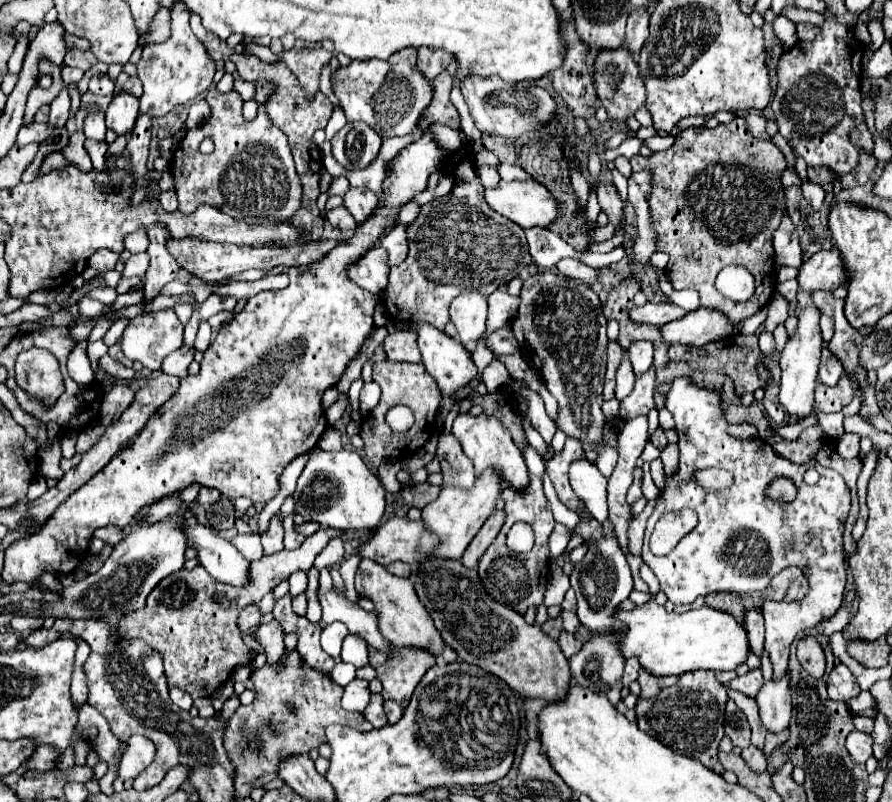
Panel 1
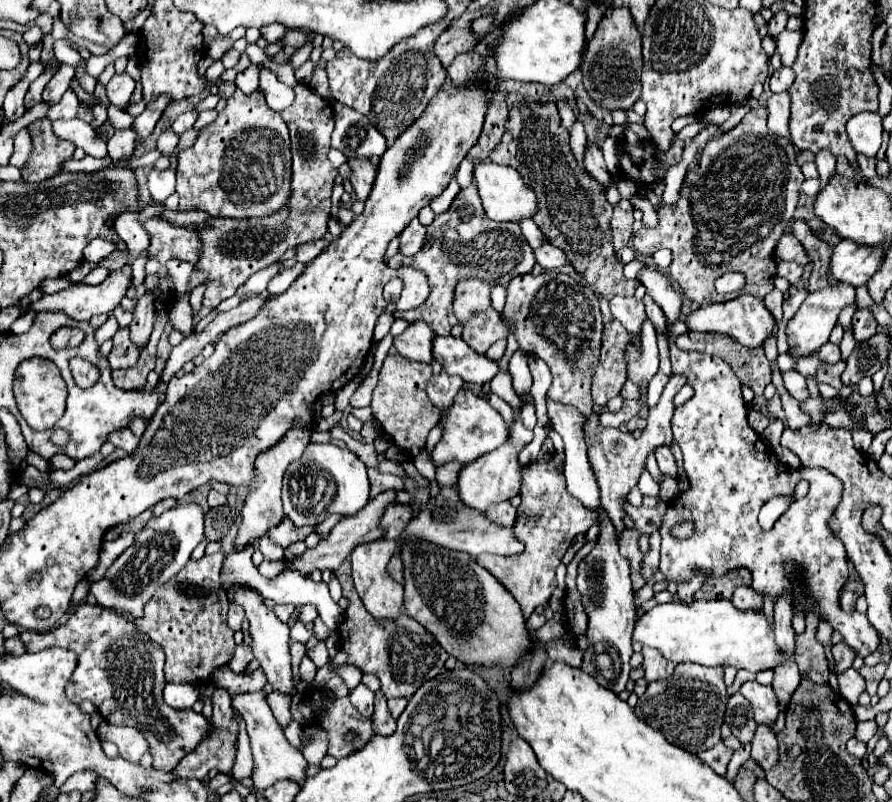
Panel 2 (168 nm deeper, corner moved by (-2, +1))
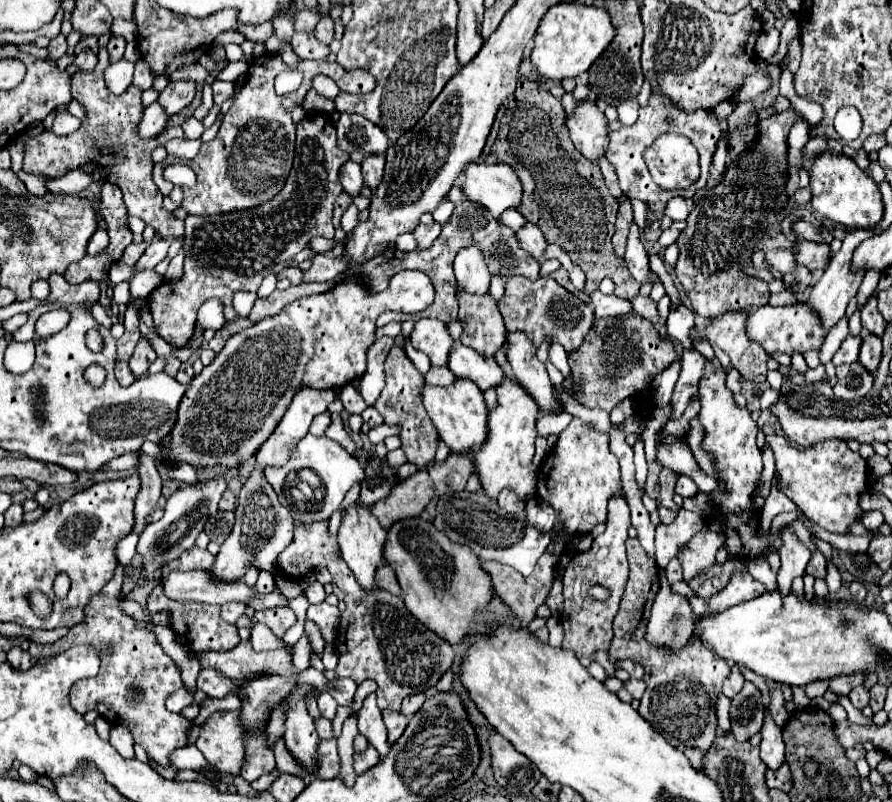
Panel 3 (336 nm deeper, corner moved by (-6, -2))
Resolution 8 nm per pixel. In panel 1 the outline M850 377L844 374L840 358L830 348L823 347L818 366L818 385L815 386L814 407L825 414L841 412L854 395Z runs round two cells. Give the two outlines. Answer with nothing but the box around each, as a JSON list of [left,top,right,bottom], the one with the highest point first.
[[818,347,844,386],[814,374,855,414]]

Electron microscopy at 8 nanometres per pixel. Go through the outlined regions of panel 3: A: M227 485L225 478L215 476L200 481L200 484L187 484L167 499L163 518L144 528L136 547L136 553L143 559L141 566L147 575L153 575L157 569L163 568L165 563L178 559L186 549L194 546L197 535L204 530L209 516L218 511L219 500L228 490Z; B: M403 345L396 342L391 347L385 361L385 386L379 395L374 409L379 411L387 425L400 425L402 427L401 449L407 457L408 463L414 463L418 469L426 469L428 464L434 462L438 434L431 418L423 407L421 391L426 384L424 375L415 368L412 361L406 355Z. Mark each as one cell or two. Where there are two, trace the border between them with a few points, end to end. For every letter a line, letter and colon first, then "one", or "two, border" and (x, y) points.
A: one
B: one

